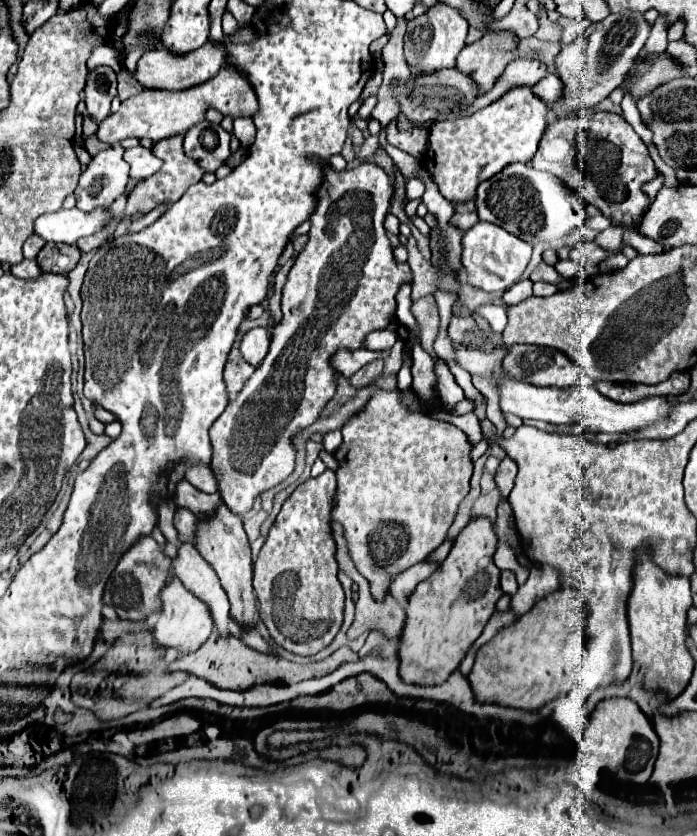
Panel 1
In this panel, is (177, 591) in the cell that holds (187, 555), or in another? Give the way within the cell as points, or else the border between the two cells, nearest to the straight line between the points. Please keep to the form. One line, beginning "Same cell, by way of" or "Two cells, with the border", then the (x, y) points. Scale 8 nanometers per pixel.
Two cells, with the border (172, 571), (179, 575), (180, 581), (183, 581), (184, 585), (187, 585), (200, 599), (204, 600), (204, 603), (208, 604), (211, 612)

